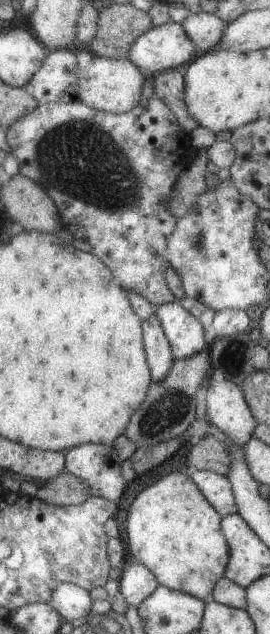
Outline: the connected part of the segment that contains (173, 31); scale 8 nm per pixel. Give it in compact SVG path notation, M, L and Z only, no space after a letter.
M171 21L161 26L155 25L142 34L131 45L129 60L148 78L161 71L189 64L200 53L188 38L183 25Z

